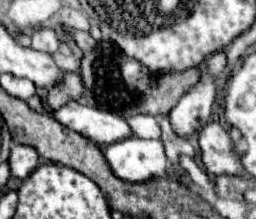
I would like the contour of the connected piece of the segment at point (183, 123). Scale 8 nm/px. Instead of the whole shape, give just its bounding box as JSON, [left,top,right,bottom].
[168,52,226,138]

